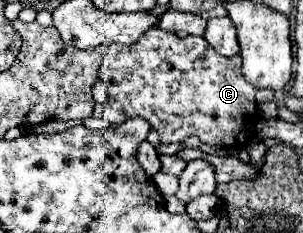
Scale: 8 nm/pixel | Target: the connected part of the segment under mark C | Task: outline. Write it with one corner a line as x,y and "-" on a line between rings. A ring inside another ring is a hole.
153,28
131,46
109,46
107,56
101,60
97,78
105,82
109,94
105,118
111,124
121,124
135,116
145,118
159,134
161,144
183,142
189,136
197,136
201,142
215,148
237,148
243,146
255,132
255,122
259,118
259,108
255,106
257,88
243,78
239,54
231,58
221,56
203,36
179,38
173,32

